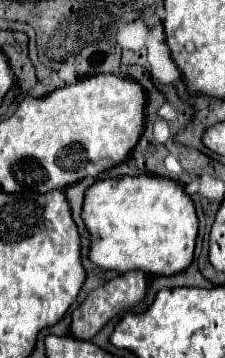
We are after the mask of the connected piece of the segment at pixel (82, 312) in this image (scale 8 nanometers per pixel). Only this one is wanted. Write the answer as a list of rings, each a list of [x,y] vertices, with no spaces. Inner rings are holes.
[[[130,271],[126,275],[120,275],[120,277],[112,279],[112,281],[108,281],[106,285],[94,289],[86,297],[86,301],[72,313],[72,335],[76,339],[92,341],[114,315],[118,315],[124,309],[140,305],[146,299],[146,289],[148,289],[148,277],[142,271]]]

